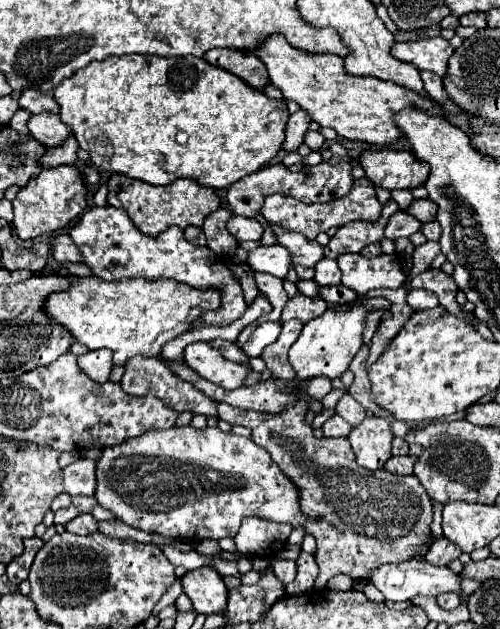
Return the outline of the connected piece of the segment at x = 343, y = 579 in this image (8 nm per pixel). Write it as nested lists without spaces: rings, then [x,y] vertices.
[[[339,574],[331,578],[327,585],[327,589],[332,591],[348,591],[353,587],[354,580],[345,574]]]

